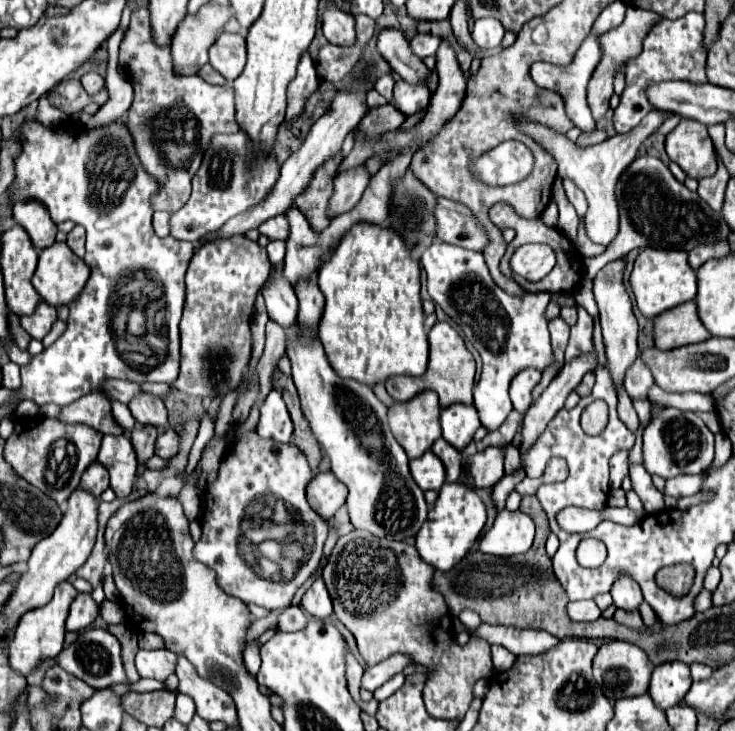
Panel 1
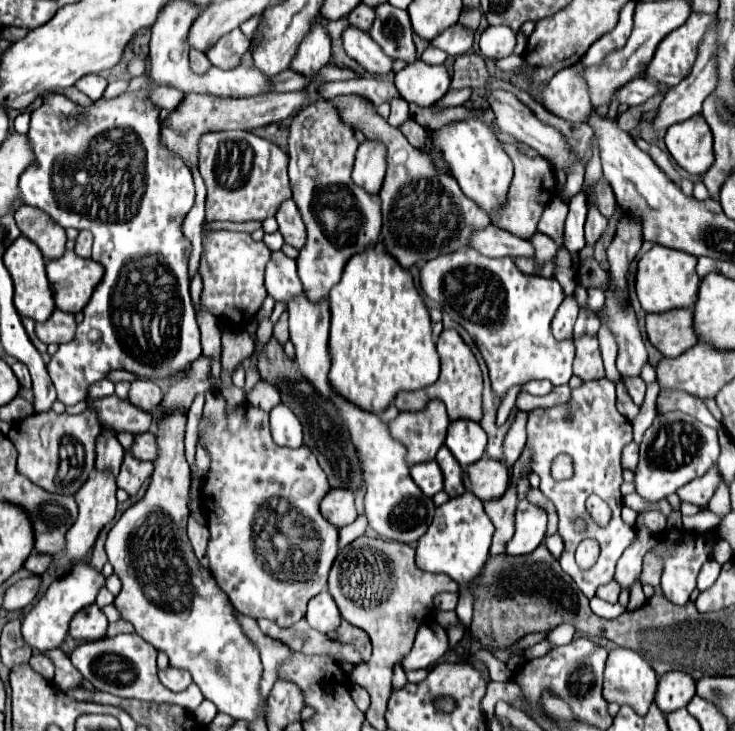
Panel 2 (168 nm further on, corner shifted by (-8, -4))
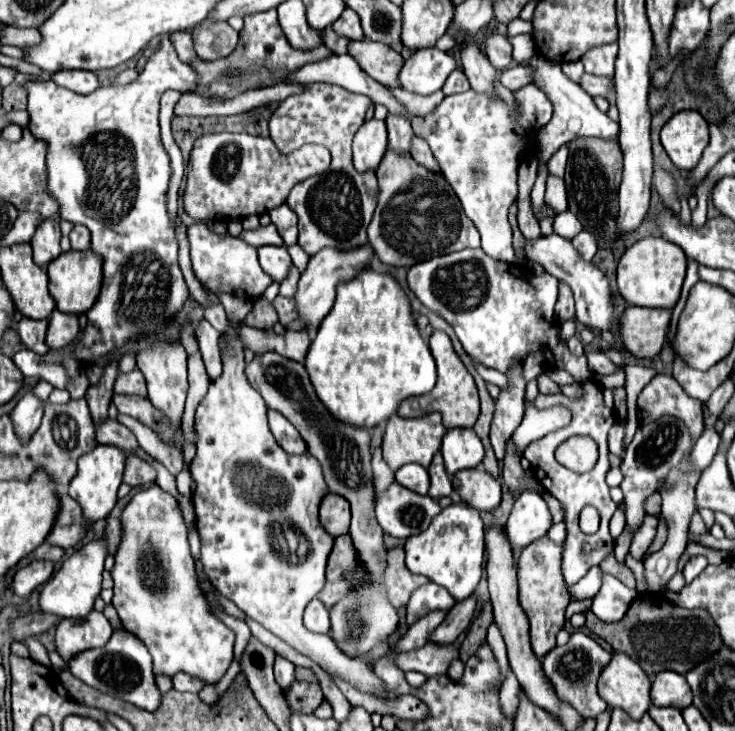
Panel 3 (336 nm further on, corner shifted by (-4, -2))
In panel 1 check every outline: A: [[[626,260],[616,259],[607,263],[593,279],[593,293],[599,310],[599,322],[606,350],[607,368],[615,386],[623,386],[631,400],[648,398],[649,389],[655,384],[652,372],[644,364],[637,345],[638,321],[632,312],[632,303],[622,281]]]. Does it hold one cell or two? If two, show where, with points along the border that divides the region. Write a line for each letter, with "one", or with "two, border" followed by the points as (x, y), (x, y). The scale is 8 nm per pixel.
A: two, border (639, 352), (624, 372), (622, 384)

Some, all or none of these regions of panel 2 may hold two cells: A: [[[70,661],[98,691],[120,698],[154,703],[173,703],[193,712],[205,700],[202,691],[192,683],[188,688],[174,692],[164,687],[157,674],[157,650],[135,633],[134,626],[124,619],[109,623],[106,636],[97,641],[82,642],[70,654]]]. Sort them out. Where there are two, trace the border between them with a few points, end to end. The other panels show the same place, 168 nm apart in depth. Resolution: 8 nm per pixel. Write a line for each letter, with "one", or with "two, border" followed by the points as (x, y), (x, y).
A: two, border (134, 633), (120, 633), (111, 637), (106, 636)

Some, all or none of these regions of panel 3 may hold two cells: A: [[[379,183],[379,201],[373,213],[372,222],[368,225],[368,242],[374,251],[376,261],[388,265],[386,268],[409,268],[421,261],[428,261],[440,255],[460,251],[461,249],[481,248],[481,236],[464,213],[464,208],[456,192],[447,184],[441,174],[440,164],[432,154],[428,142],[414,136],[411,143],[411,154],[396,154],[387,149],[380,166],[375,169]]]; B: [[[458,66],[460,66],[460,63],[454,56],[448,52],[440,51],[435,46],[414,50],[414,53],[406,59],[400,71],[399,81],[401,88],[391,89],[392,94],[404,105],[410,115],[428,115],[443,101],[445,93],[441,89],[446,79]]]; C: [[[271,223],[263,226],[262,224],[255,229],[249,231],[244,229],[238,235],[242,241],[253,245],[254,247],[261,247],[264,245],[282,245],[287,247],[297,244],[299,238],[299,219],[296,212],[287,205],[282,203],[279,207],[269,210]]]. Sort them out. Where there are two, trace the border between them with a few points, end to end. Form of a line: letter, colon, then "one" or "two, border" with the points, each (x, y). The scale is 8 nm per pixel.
A: two, border (410, 155), (423, 166), (440, 174)
B: two, border (401, 88), (403, 87), (411, 92), (424, 95), (440, 90)
C: two, border (271, 221), (281, 236), (283, 243)

